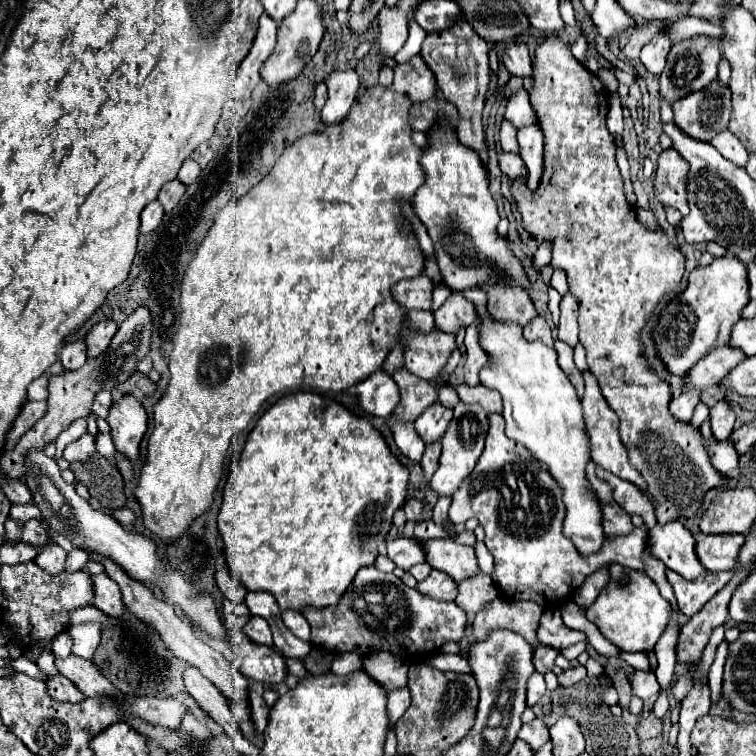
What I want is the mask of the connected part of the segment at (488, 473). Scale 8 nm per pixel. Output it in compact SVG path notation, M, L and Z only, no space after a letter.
M489 414L489 432L485 440L485 450L475 466L475 470L461 482L459 490L451 496L453 504L449 508L451 522L467 522L469 518L477 518L485 526L485 546L495 558L495 572L493 582L501 590L503 596L511 600L535 600L543 610L547 608L559 608L563 602L569 600L577 588L585 582L589 574L593 574L603 564L615 562L633 570L643 570L641 562L641 550L647 544L647 528L635 528L635 532L627 536L617 536L615 540L607 538L603 548L589 558L581 558L571 540L567 540L561 532L563 522L563 502L561 502L561 488L547 476L543 464L539 464L527 448L521 444L515 444L505 436L505 424L501 414Z

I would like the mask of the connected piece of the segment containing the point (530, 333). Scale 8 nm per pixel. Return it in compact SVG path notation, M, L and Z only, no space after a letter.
M537 316L535 320L531 320L525 328L523 328L523 336L527 342L533 342L533 340L541 340L546 346L553 348L555 339L553 338L553 332L549 328L549 324Z

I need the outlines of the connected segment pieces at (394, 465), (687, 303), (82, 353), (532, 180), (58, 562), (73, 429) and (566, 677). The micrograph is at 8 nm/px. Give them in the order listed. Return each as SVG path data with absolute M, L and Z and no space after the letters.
M295 392L289 396L279 398L257 422L257 426L251 430L247 444L236 463L230 464L227 484L223 489L223 506L217 516L219 532L225 542L225 554L229 568L237 582L245 586L247 590L267 590L275 596L281 610L293 608L301 610L303 606L317 606L325 608L339 602L339 596L347 590L359 568L371 566L379 554L377 544L385 540L395 510L405 502L407 498L407 482L409 482L409 470L399 462L399 458L391 452L381 432L377 432L367 416L357 416L347 406L339 402L325 402L323 396L315 392Z
M733 254L713 258L709 266L697 266L689 274L683 294L679 294L659 316L659 326L653 330L659 354L673 374L687 374L707 352L727 346L731 328L741 320L743 308L749 304L747 266Z
M85 340L67 342L59 354L65 370L79 370L87 360L87 344Z
M539 124L521 128L517 132L519 148L521 148L521 158L529 170L527 186L539 186L541 174L543 174L543 148L545 148L545 136Z
M49 546L39 552L39 556L35 558L35 564L49 574L61 574L65 572L65 558L67 558L67 552L61 546Z
M79 418L79 420L75 420L75 424L71 424L71 426L67 426L59 436L57 436L57 452L55 452L55 460L59 460L59 458L63 458L63 450L71 444L71 442L75 442L75 440L79 440L83 434L87 432L87 422L85 422L85 418Z
M579 665L575 668L569 668L558 675L558 682L560 686L568 687L572 686L587 676L587 670L584 666Z

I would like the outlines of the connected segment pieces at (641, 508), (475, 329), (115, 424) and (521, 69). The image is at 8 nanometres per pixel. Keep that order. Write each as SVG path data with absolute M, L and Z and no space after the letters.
M597 468L597 476L607 480L613 490L615 490L615 502L627 512L627 514L637 514L643 518L643 522L647 524L647 528L653 528L657 524L655 520L655 512L651 506L651 500L647 500L647 496L639 490L639 486L635 486L633 482L627 482L603 468Z
M473 320L473 324L467 326L465 336L465 348L467 348L467 362L465 362L465 382L475 386L479 384L479 370L489 364L489 354L479 344L479 326L481 320Z
M123 396L115 400L107 416L111 426L111 438L125 458L135 462L139 458L139 446L147 432L147 412L135 396Z
M523 42L513 44L503 52L503 64L513 76L523 76L523 78L533 76L533 64L531 64L529 48Z

